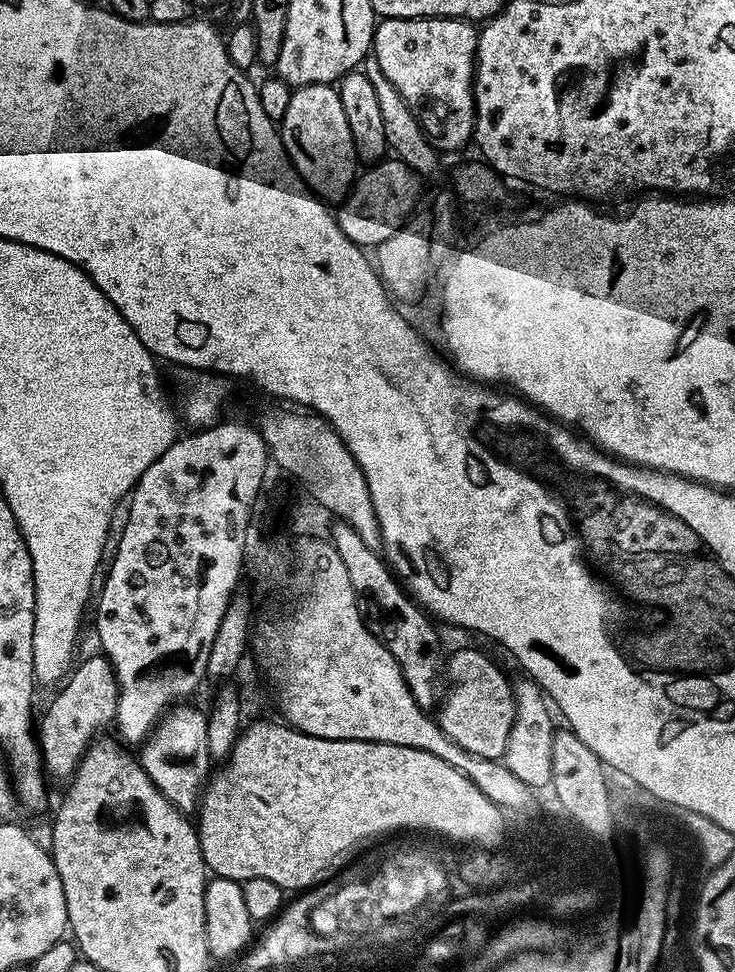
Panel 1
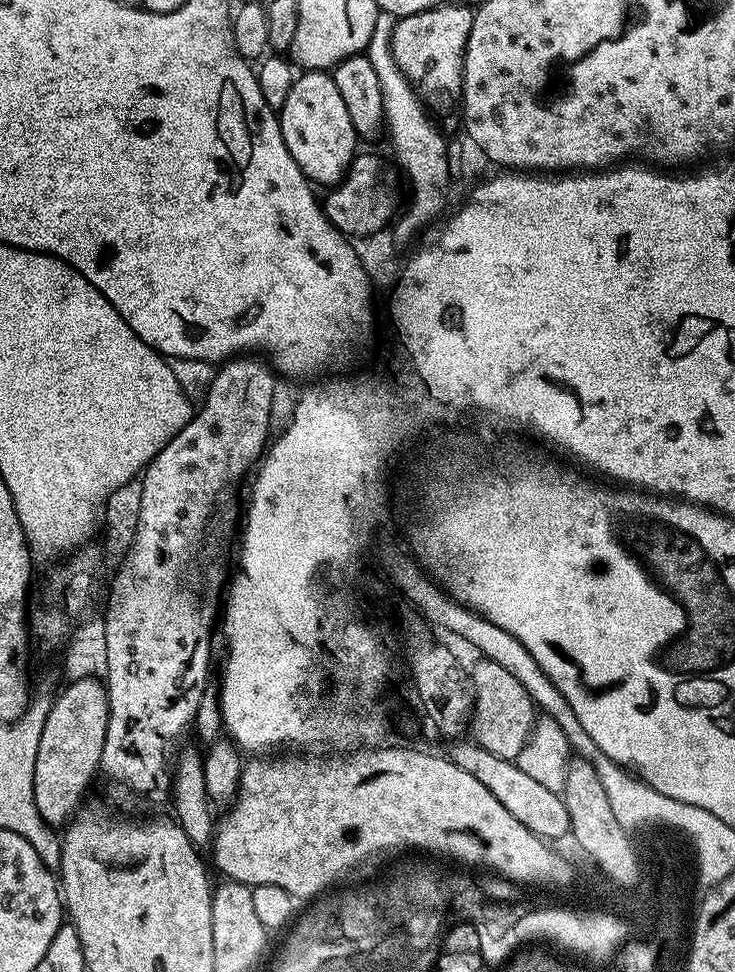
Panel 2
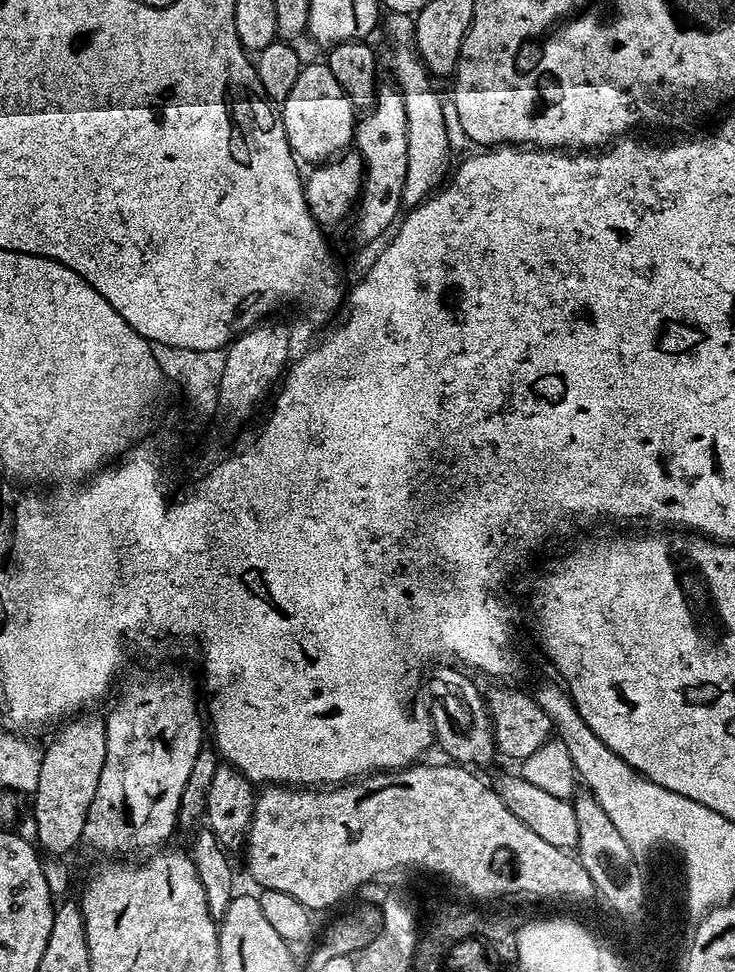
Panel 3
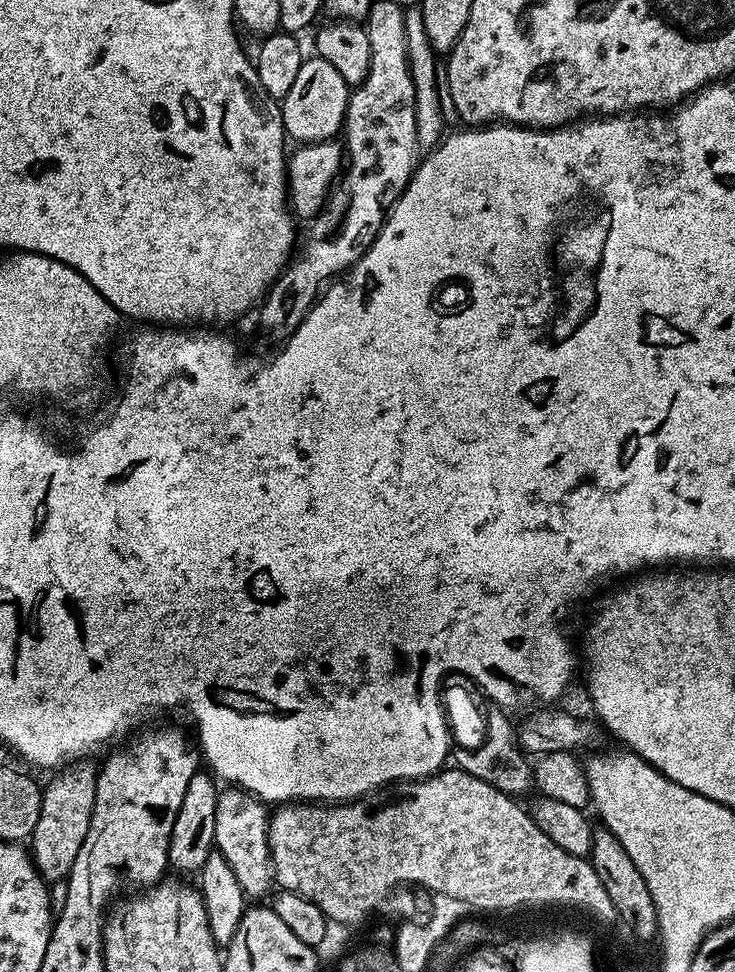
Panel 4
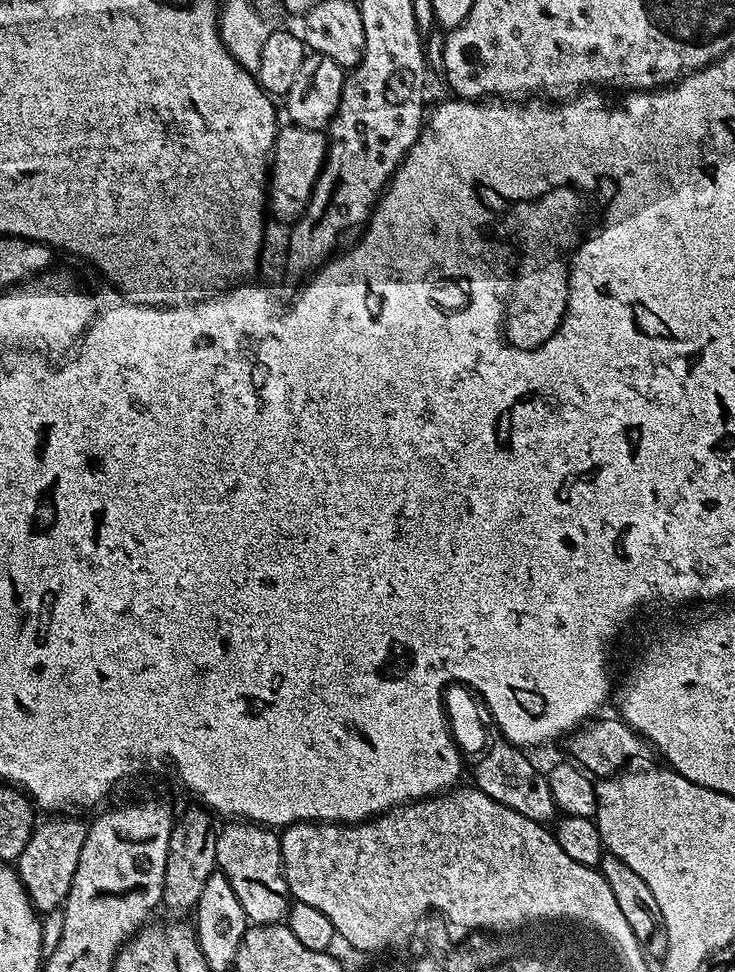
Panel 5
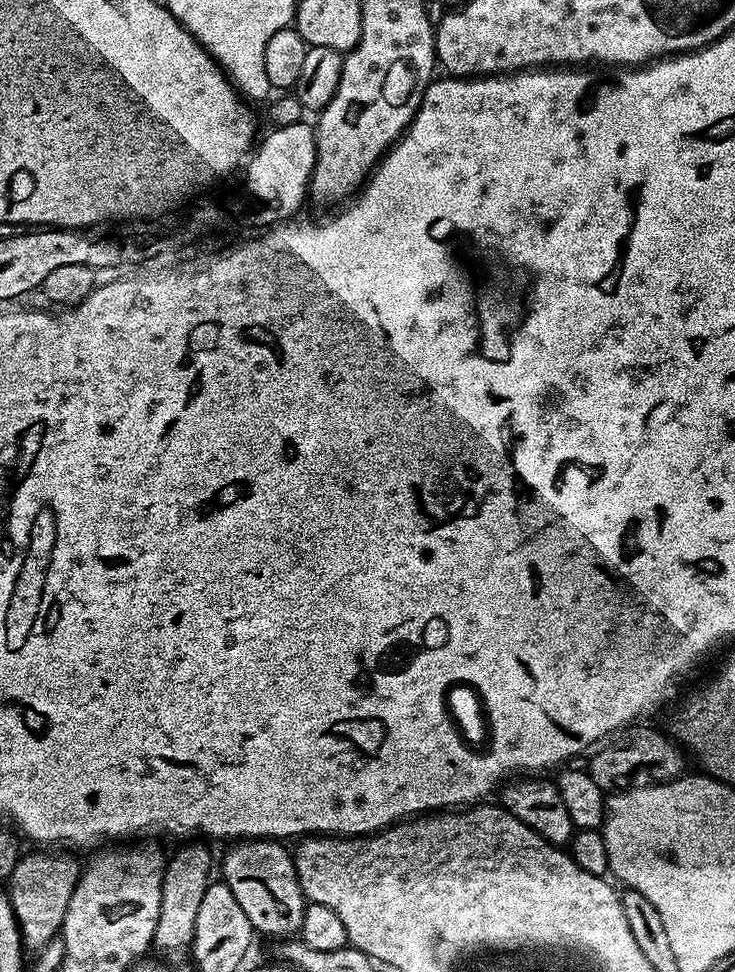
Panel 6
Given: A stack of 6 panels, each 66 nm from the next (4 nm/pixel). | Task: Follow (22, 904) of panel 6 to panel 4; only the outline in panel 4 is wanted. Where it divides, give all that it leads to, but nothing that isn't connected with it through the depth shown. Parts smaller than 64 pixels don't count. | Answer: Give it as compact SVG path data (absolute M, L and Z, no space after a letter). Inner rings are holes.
M73 762L57 771L48 785L43 785L41 813L30 837L30 855L45 882L63 881L74 866L74 858L78 858L78 850L86 839L86 830L90 830L97 775L97 765L92 765L92 762Z

